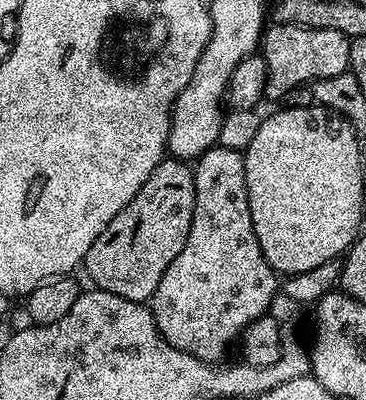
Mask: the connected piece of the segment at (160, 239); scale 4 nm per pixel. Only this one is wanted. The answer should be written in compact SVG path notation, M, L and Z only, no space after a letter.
M164 157L153 168L149 180L141 184L141 192L109 220L105 232L93 240L85 259L87 274L94 285L105 292L125 296L125 300L146 303L157 292L165 268L177 260L177 252L185 248L189 224L193 224L195 207L195 172L186 161Z

